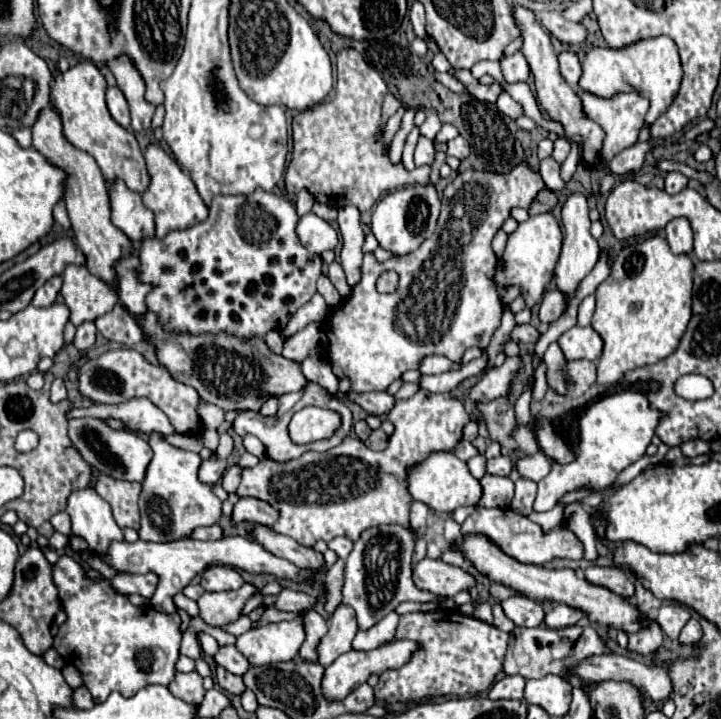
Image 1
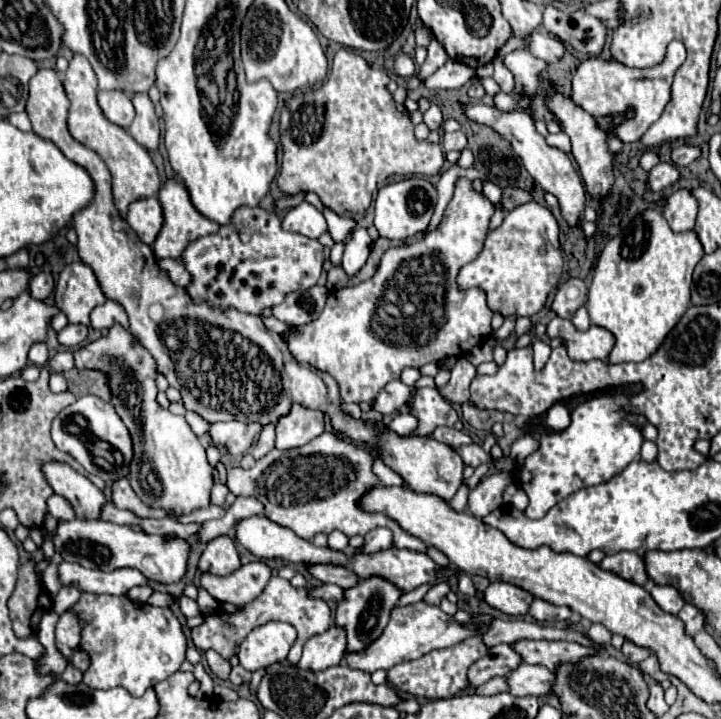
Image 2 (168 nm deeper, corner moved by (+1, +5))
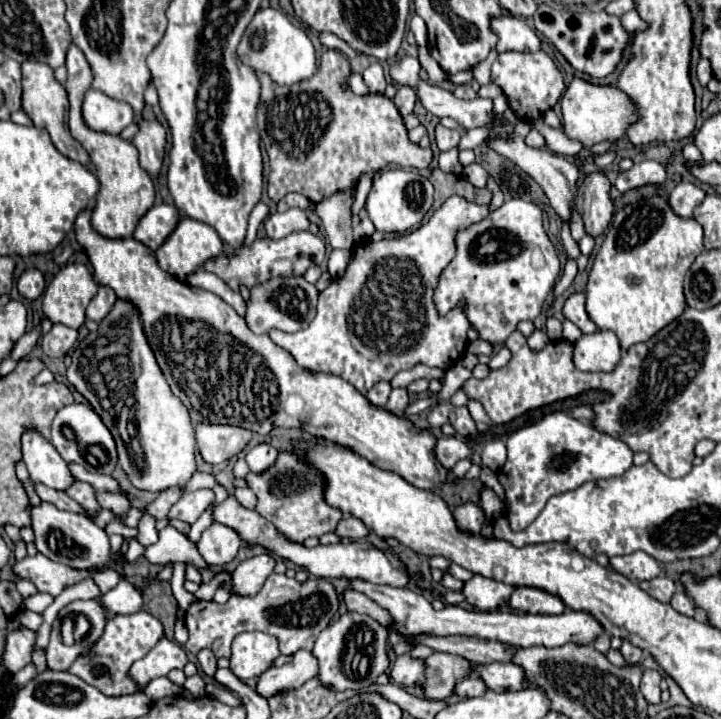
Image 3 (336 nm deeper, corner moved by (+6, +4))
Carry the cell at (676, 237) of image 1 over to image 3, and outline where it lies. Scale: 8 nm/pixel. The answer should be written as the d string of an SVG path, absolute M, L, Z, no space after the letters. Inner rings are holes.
M679 182L667 196L671 210L681 218L689 218L693 210L703 202L703 198L705 192L693 182Z

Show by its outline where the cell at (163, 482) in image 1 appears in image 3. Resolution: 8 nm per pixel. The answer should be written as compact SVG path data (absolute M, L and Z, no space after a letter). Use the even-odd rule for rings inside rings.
M117 300L107 318L99 324L97 332L91 332L73 352L73 362L67 368L67 380L73 384L101 416L109 432L117 442L119 464L125 470L129 482L147 492L163 492L169 488L185 488L197 470L195 462L195 430L189 422L189 412L181 400L171 392L163 372L159 370L155 356L145 340L139 312L131 302Z

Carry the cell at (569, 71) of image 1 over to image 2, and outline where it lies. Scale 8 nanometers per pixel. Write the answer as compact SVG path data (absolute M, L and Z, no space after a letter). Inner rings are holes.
M534 31L532 35L526 37L526 43L528 43L530 53L538 59L544 59L546 63L554 63L554 61L562 59L562 55L564 55L564 45L548 33Z

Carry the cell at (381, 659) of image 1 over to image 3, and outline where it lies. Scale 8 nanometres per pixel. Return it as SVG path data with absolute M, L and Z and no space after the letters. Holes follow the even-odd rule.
M349 578L351 590L363 592L367 598L377 602L383 610L389 612L393 622L393 630L389 630L389 648L393 650L395 656L411 652L419 642L413 642L417 634L441 634L441 636L477 636L477 638L489 638L513 646L563 646L563 644L591 644L603 630L603 626L587 612L575 612L575 610L565 610L559 616L543 616L543 614L519 614L511 610L495 610L495 612L479 612L479 610L465 610L461 606L451 606L447 604L443 610L435 610L431 602L409 588L393 588L393 586L377 586L371 582L365 582L361 578Z

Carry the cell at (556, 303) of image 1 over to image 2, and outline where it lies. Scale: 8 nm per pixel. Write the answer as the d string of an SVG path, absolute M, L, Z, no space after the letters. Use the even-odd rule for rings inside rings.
M568 279L558 287L552 311L556 311L556 315L562 319L572 319L576 309L580 309L586 303L586 295L588 287L582 279Z

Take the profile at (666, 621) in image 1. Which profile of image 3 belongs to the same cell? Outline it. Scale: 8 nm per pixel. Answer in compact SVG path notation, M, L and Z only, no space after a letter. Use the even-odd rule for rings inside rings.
M661 574L661 576L653 578L653 580L641 582L639 586L641 586L649 596L657 598L659 602L671 602L673 594L677 592L675 580L673 580L673 578L669 578L669 576L665 576L665 574Z

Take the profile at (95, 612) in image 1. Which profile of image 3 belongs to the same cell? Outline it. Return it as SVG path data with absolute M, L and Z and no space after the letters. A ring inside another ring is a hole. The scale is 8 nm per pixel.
M161 638L145 658L133 662L129 676L137 684L139 690L143 690L151 680L167 676L173 668L183 668L187 664L187 654L183 648L167 638Z

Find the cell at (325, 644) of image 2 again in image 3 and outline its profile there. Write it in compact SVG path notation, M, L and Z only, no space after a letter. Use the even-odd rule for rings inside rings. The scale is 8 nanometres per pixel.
M299 650L293 660L281 668L269 668L257 682L257 694L269 698L281 690L293 690L317 676L317 658L311 650Z

